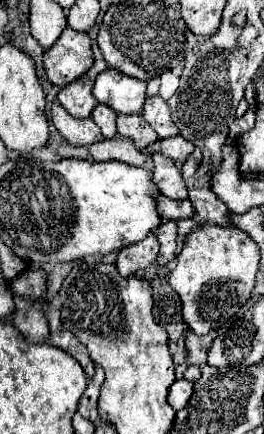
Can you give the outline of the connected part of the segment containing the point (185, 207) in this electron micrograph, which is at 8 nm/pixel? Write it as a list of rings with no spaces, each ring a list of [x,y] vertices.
[[[165,195],[159,197],[159,209],[161,209],[161,217],[163,217],[163,219],[173,219],[173,221],[191,217],[193,211],[195,211],[189,199],[185,199],[185,201],[175,201],[175,199],[169,199],[169,197],[165,197]]]

